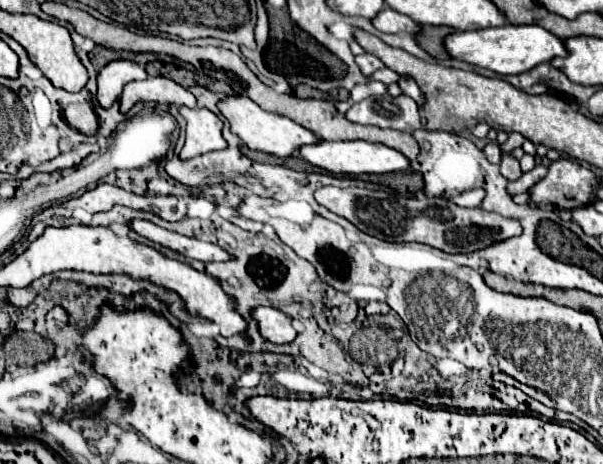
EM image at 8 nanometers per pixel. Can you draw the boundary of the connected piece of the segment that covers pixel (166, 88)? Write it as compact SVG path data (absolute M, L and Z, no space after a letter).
M149 77L143 81L131 81L121 95L121 113L127 113L139 101L155 101L177 107L197 107L197 99L183 85L167 77Z

